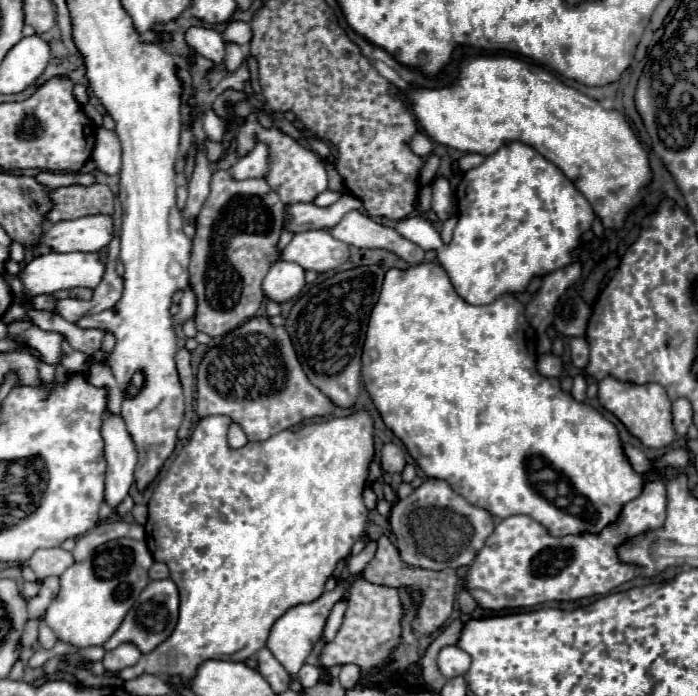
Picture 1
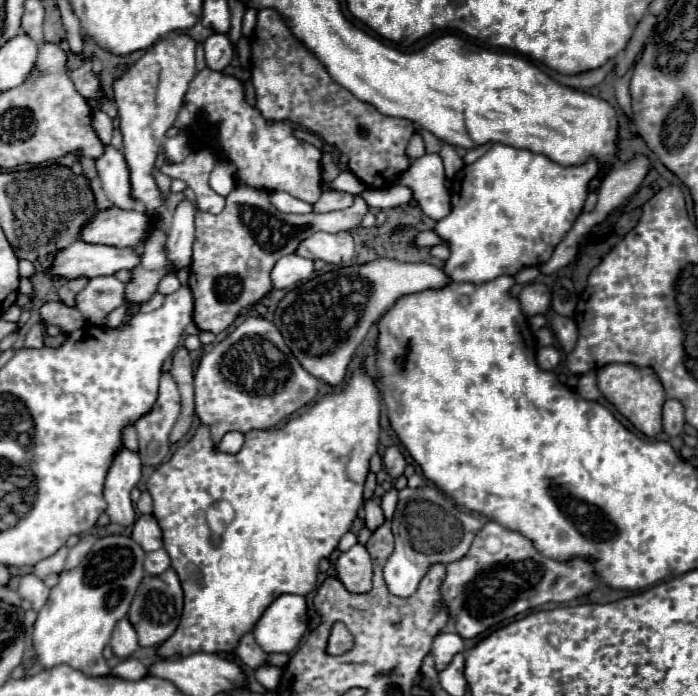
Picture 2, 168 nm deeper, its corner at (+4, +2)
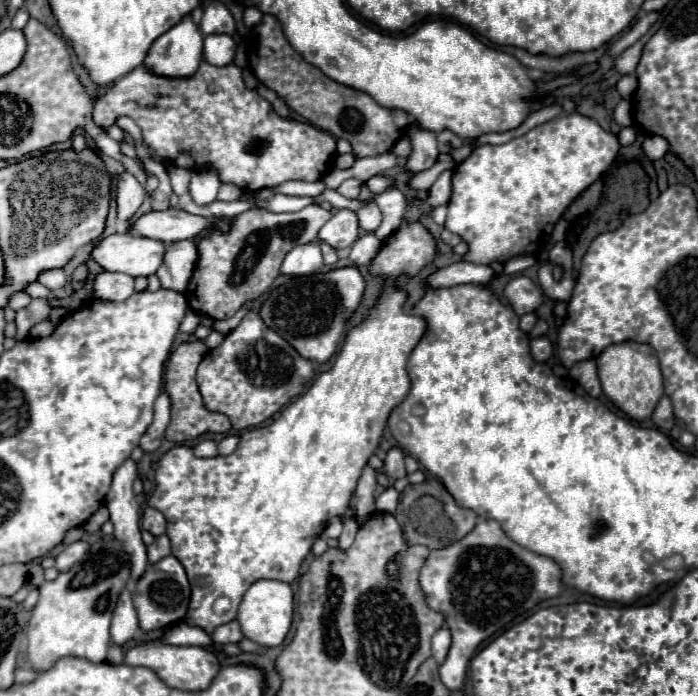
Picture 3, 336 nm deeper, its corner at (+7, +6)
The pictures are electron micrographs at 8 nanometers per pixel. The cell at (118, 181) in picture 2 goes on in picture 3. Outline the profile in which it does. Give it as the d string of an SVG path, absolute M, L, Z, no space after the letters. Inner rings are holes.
M121 174L117 182L117 218L129 220L145 200L145 188L133 174Z

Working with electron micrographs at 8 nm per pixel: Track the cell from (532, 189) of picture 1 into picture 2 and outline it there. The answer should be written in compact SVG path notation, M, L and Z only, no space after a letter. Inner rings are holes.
M492 144L490 150L478 158L474 164L462 168L458 176L452 178L452 212L442 218L434 232L448 246L450 256L442 270L450 274L452 282L490 282L502 274L518 274L526 266L542 266L552 256L558 242L572 228L582 212L584 200L588 196L588 182L598 174L596 160L588 160L582 166L558 166L542 154L530 150L512 148L506 144Z

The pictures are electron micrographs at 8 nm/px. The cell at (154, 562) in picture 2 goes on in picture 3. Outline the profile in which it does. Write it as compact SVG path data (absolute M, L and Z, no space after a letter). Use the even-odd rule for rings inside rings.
M167 534L157 536L155 542L147 548L147 554L149 554L149 562L151 562L151 564L155 564L155 562L159 562L161 558L169 556L169 554L171 554L171 546L169 546L169 538L167 538Z

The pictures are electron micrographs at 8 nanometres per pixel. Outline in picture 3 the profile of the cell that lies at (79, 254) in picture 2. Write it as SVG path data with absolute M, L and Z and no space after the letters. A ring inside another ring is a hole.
M113 234L99 240L93 260L107 272L123 272L129 276L151 276L163 264L167 244L143 236Z

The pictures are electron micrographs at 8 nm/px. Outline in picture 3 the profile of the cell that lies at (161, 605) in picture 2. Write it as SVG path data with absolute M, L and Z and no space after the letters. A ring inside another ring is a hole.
M167 556L155 564L149 564L143 578L133 588L133 604L135 604L139 626L143 632L159 630L159 628L165 628L169 624L183 620L189 608L189 600L191 600L189 580L181 562L175 556Z

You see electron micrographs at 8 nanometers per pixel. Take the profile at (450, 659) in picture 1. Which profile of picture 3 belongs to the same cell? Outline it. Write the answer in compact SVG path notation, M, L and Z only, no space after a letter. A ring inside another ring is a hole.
M441 628L435 632L435 636L431 638L431 646L433 646L433 658L443 664L447 652L449 652L449 646L451 646L451 632L449 628Z

